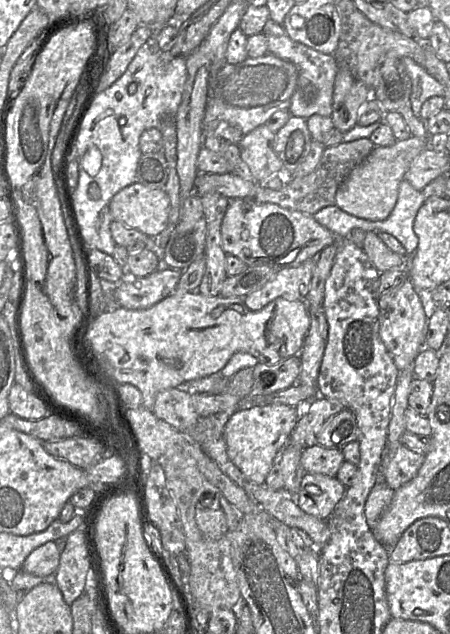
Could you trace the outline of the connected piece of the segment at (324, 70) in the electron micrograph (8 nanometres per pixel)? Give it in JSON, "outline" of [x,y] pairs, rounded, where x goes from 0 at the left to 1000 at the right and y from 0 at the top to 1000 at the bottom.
{"outline":[[[602,30],[593,33],[584,52],[596,65],[596,82],[622,93],[647,98],[660,107],[662,126],[640,170],[644,180],[676,188],[698,180],[736,183],[742,129],[753,109],[742,87],[713,84],[649,63],[631,43]]]}

